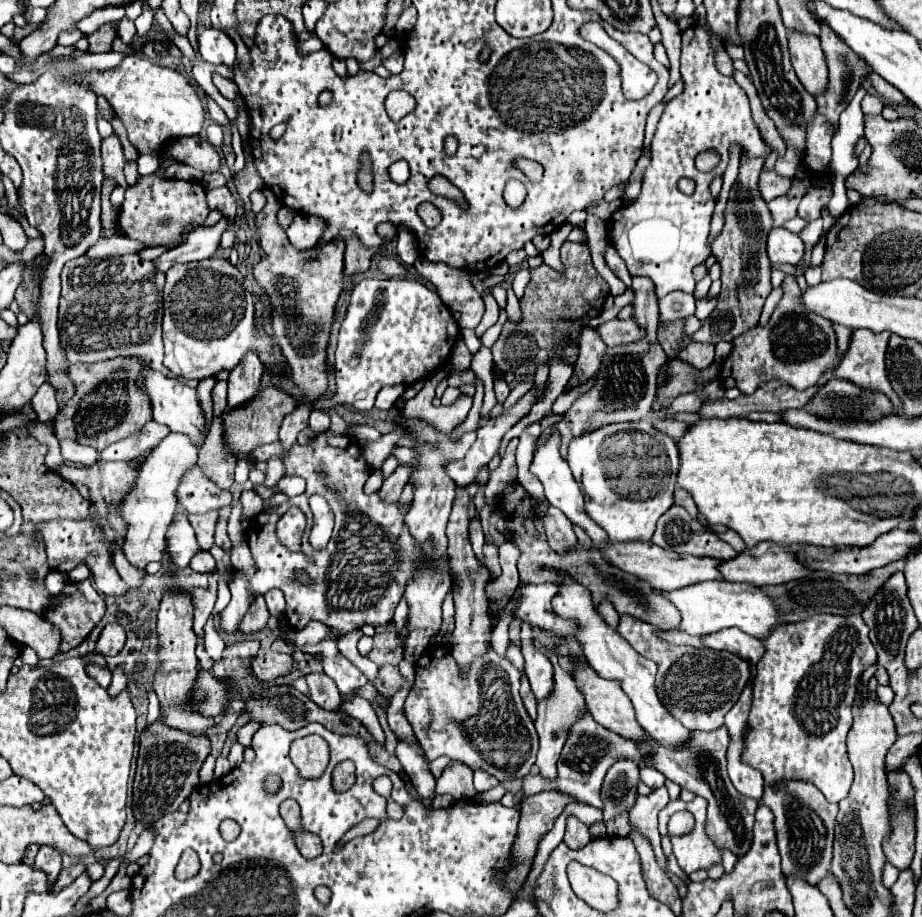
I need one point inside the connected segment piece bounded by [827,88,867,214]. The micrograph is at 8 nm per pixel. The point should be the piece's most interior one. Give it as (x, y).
(843, 162)

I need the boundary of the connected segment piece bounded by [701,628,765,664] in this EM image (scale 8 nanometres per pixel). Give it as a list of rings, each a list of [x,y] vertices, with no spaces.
[[[725,628],[725,630],[719,630],[719,632],[707,634],[707,636],[701,638],[701,642],[703,642],[703,646],[713,648],[713,650],[733,652],[733,654],[737,654],[743,660],[749,660],[753,664],[765,652],[763,644],[757,638],[751,638],[749,634],[745,634],[741,630],[735,630],[735,628]]]

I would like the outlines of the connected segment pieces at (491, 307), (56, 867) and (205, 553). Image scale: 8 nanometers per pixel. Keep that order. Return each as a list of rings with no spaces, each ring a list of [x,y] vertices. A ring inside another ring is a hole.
[[[491,292],[483,294],[483,302],[485,302],[487,310],[485,310],[483,320],[481,320],[481,322],[479,322],[479,326],[475,328],[475,332],[477,332],[477,336],[479,336],[479,338],[481,338],[481,334],[483,334],[489,326],[493,326],[493,324],[497,322],[497,318],[499,318],[499,306],[497,306],[497,302],[495,302],[495,298],[493,298],[493,294],[491,294]]]
[[[41,846],[35,856],[35,866],[47,870],[47,874],[51,874],[51,882],[55,882],[61,870],[61,854],[57,850],[51,850],[49,846]]]
[[[199,550],[197,556],[193,556],[189,566],[195,572],[211,572],[211,570],[215,570],[215,558],[211,556],[209,550]]]

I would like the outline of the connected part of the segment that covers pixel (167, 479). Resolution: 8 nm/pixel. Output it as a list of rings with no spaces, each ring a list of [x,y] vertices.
[[[169,432],[163,442],[147,456],[145,464],[139,468],[139,476],[131,490],[119,502],[119,512],[127,524],[127,538],[123,540],[123,554],[125,558],[139,570],[151,562],[160,562],[161,554],[165,550],[165,532],[175,516],[177,508],[177,488],[191,466],[197,464],[199,446],[187,434]]]

